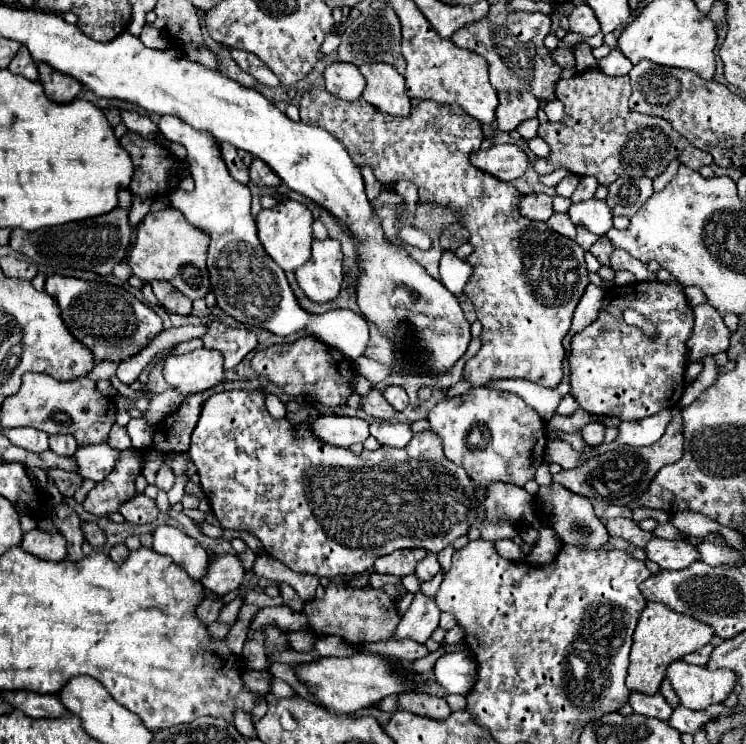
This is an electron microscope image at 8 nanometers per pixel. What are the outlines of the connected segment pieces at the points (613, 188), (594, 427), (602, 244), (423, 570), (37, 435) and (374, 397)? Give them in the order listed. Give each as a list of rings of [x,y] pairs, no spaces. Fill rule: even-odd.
[[[640,178],[640,180],[616,180],[608,186],[608,206],[614,216],[628,216],[632,218],[640,206],[654,194],[652,180],[650,178]],[[640,184],[640,186],[632,186]]]
[[[590,422],[584,432],[582,432],[582,438],[586,444],[590,446],[596,446],[596,444],[602,444],[604,442],[604,432],[606,432],[606,426],[600,424],[600,422]]]
[[[606,236],[598,238],[598,242],[592,244],[592,248],[590,248],[590,254],[596,256],[602,266],[610,266],[610,256],[612,256],[612,252],[614,252],[614,246],[612,246],[612,242],[610,242]]]
[[[428,554],[418,566],[416,566],[416,576],[420,582],[428,582],[432,580],[440,570],[440,564],[436,560],[436,554]]]
[[[12,428],[12,430],[6,430],[6,436],[12,440],[12,444],[24,450],[30,450],[30,452],[48,450],[48,434],[36,428]]]
[[[372,390],[368,396],[362,398],[362,410],[368,414],[368,416],[374,416],[374,418],[394,418],[396,410],[386,402],[386,398],[378,392],[378,390]]]

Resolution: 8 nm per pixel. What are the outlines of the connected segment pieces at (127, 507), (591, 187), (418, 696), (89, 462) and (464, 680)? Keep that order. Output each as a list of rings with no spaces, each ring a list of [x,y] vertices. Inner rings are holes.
[[[136,494],[134,500],[128,500],[128,504],[124,504],[120,508],[120,514],[132,522],[132,524],[148,524],[154,522],[158,516],[158,506],[154,500],[146,498],[144,494]]]
[[[592,176],[582,178],[580,184],[578,184],[578,188],[576,188],[576,192],[572,194],[572,202],[574,200],[590,200],[594,196],[596,188],[598,188],[598,180],[596,178],[592,178]]]
[[[402,692],[398,694],[398,700],[400,700],[398,702],[400,710],[426,716],[432,720],[446,720],[452,714],[444,698],[430,696],[426,692]]]
[[[106,444],[78,446],[78,450],[72,456],[72,460],[76,462],[78,474],[94,482],[100,482],[108,476],[108,470],[114,468],[116,458],[118,458],[118,450],[112,450]]]
[[[466,650],[448,652],[436,662],[434,678],[450,694],[468,694],[474,688],[474,682],[476,682],[476,662],[470,658],[470,652],[466,652]]]

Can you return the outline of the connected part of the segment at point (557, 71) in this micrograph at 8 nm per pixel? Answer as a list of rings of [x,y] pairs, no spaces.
[[[494,2],[488,16],[484,16],[484,20],[480,20],[480,24],[470,24],[468,28],[460,28],[460,32],[456,32],[456,36],[452,36],[452,42],[458,44],[460,48],[472,50],[480,56],[484,56],[488,60],[488,70],[490,70],[490,82],[498,92],[530,92],[532,96],[536,96],[542,104],[556,100],[556,84],[562,78],[562,66],[556,64],[552,52],[544,46],[544,38],[550,32],[550,16],[540,14],[540,12],[512,12],[506,8],[506,2]]]

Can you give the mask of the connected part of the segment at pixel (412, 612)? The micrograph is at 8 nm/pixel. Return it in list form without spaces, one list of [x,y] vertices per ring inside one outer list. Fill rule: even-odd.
[[[416,592],[412,606],[400,618],[400,624],[396,626],[392,638],[394,640],[410,638],[424,644],[432,636],[432,632],[438,628],[438,618],[440,618],[440,610],[434,598],[428,598],[422,592]]]

